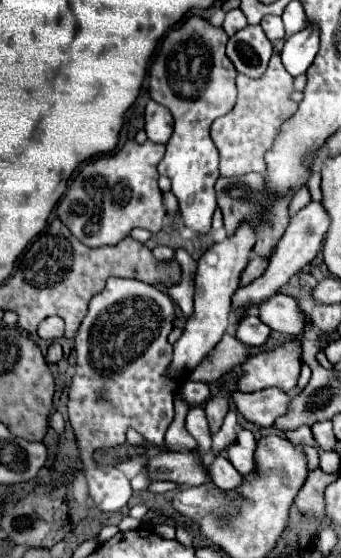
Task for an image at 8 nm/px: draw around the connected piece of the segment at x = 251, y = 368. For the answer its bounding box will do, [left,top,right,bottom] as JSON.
[238,342,300,392]

